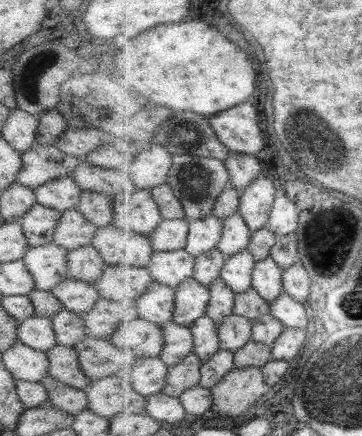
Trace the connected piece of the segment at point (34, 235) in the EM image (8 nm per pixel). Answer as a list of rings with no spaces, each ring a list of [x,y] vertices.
[[[36,203],[19,217],[17,220],[21,224],[28,247],[52,243],[53,232],[60,215],[60,211]]]

